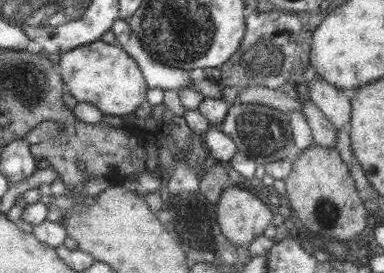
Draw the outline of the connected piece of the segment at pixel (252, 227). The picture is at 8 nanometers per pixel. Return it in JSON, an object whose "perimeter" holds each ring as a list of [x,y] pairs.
{"perimeter":[[[235,185],[228,186],[224,190],[215,203],[218,226],[228,242],[244,248],[255,237],[262,235],[261,231],[271,221],[271,211],[257,197],[253,197],[247,191],[241,191],[241,188],[237,188]]]}

